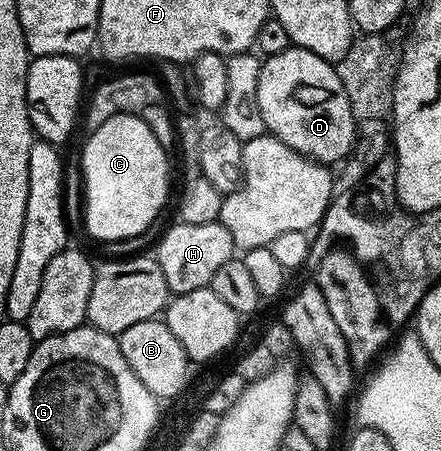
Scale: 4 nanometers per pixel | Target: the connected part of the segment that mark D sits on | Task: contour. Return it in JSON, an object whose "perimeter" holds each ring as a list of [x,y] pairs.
{"perimeter":[[[291,45],[284,53],[271,55],[263,62],[258,100],[267,132],[296,153],[327,165],[337,164],[350,154],[356,138],[356,120],[335,64]]]}

